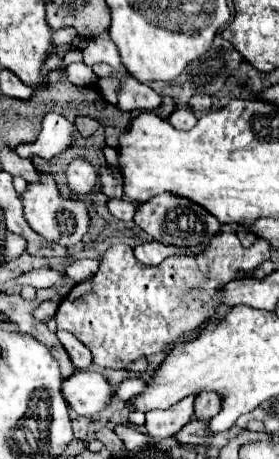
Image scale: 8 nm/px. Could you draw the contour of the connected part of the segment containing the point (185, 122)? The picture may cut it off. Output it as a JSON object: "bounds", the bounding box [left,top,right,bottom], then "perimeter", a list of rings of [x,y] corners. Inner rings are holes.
{"bounds":[169,108,197,130],"perimeter":[[[177,108],[171,116],[169,116],[169,122],[179,128],[179,130],[191,130],[195,124],[197,124],[197,116],[191,108]]]}

